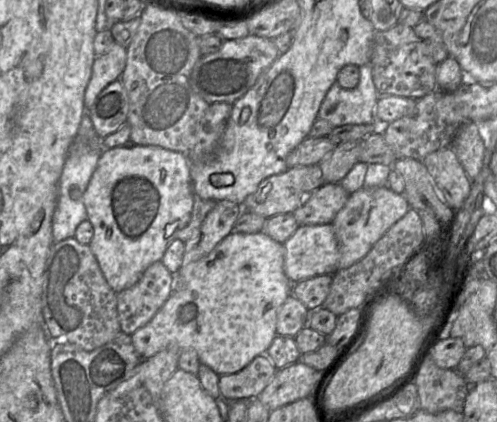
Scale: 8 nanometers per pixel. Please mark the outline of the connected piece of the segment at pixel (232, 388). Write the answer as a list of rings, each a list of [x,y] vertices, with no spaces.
[[[261,354],[241,371],[220,376],[220,395],[226,400],[257,398],[271,382],[276,371],[277,369],[269,357]]]

